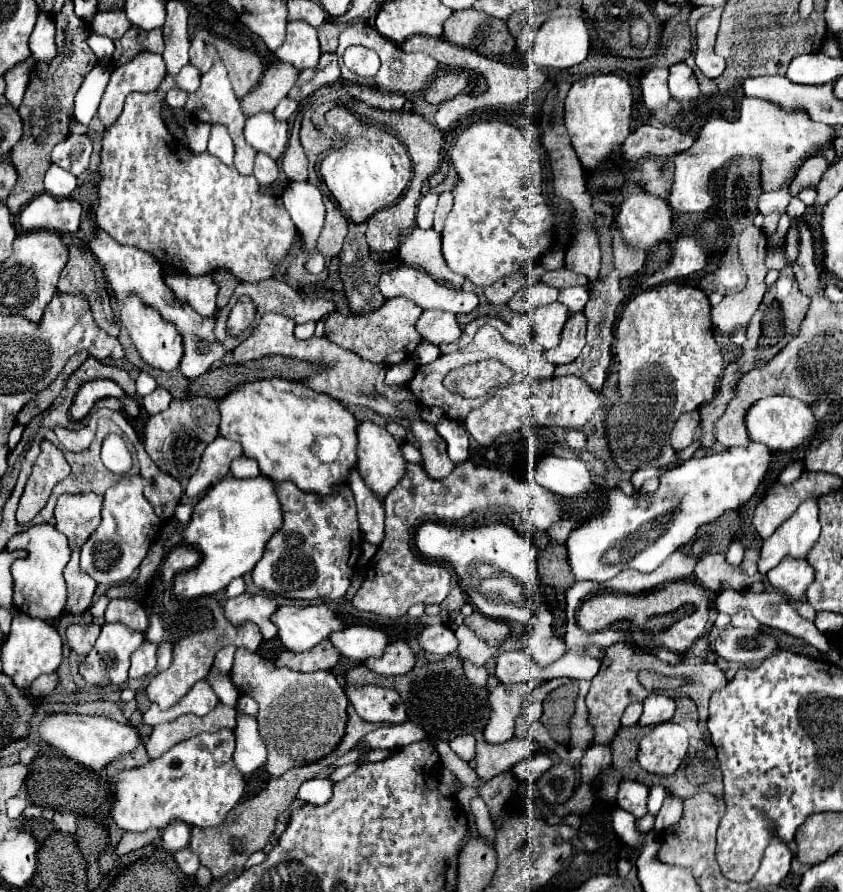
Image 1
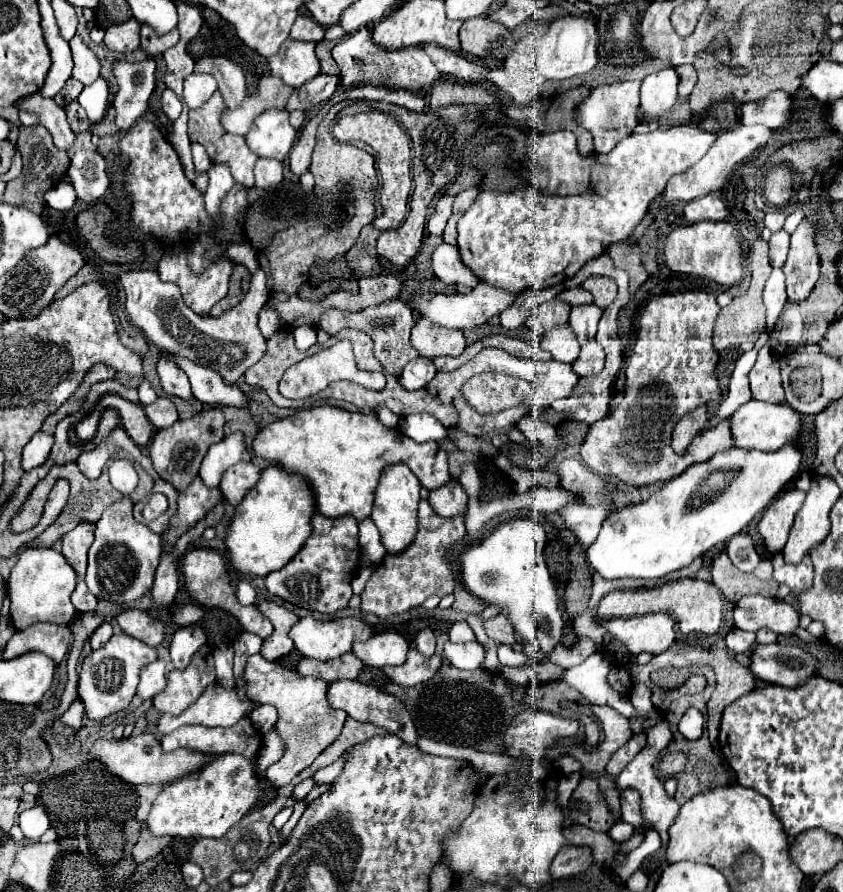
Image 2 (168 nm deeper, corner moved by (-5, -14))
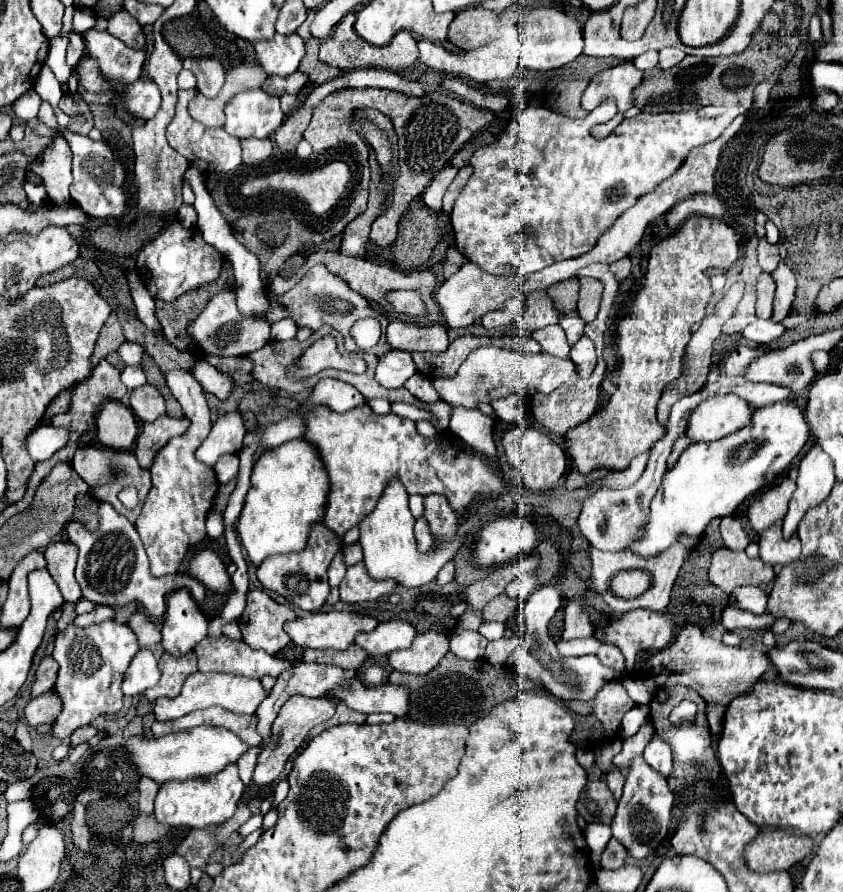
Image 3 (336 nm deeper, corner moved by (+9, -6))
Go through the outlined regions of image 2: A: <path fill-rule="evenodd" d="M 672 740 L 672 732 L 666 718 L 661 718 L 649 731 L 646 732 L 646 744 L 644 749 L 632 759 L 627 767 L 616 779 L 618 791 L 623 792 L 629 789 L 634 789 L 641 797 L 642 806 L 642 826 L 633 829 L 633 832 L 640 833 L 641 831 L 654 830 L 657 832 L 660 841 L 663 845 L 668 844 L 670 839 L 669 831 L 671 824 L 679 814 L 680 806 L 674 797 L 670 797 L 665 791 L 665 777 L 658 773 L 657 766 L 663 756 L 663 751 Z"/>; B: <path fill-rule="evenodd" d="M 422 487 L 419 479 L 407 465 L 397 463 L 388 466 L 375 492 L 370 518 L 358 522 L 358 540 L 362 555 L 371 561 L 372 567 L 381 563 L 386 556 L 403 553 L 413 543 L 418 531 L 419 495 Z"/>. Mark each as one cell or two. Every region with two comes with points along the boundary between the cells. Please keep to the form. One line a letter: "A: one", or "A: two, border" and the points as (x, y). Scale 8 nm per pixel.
A: one
B: two, border (370, 517), (378, 530), (380, 542), (386, 555)

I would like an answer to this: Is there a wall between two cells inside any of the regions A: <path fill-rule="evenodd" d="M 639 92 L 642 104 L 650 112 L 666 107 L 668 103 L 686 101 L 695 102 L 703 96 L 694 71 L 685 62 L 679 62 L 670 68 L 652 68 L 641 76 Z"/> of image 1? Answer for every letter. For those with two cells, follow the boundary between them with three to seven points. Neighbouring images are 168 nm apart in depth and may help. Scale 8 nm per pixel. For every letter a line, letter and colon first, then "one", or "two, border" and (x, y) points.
A: two, border (669, 68), (666, 84), (674, 101)

